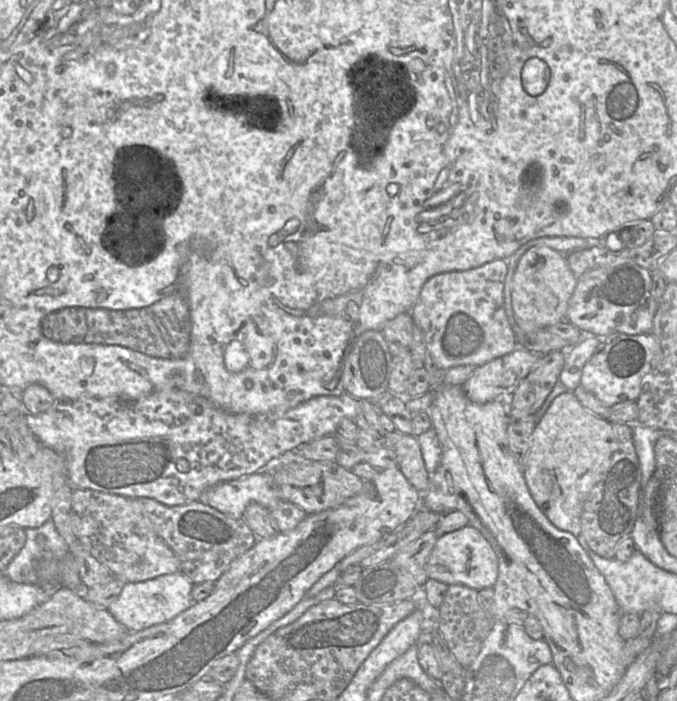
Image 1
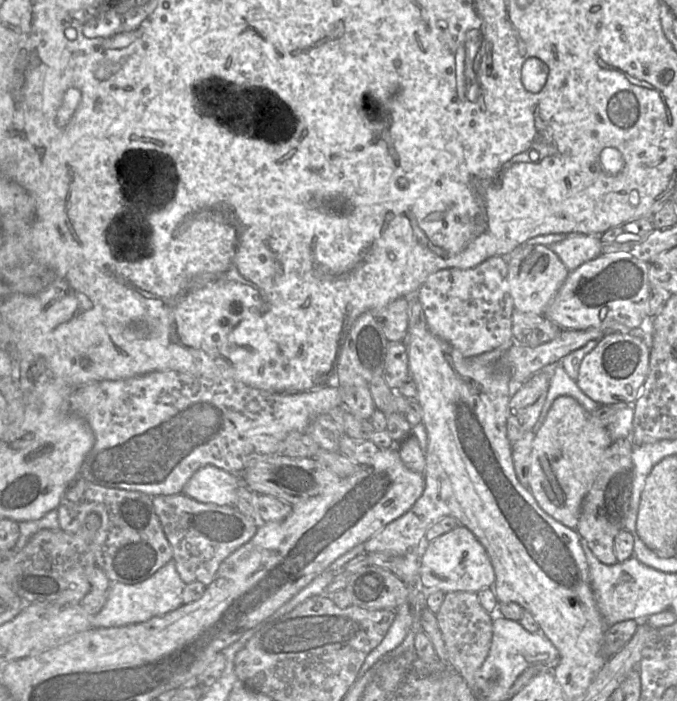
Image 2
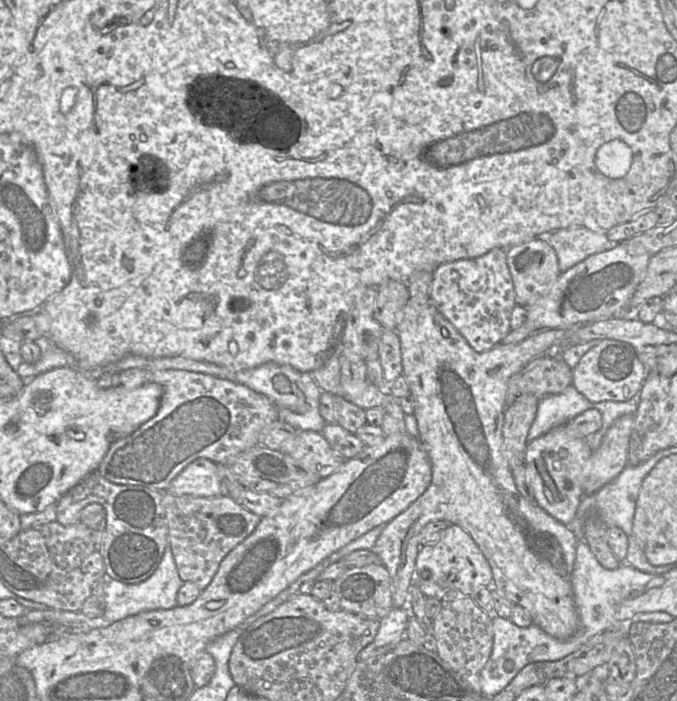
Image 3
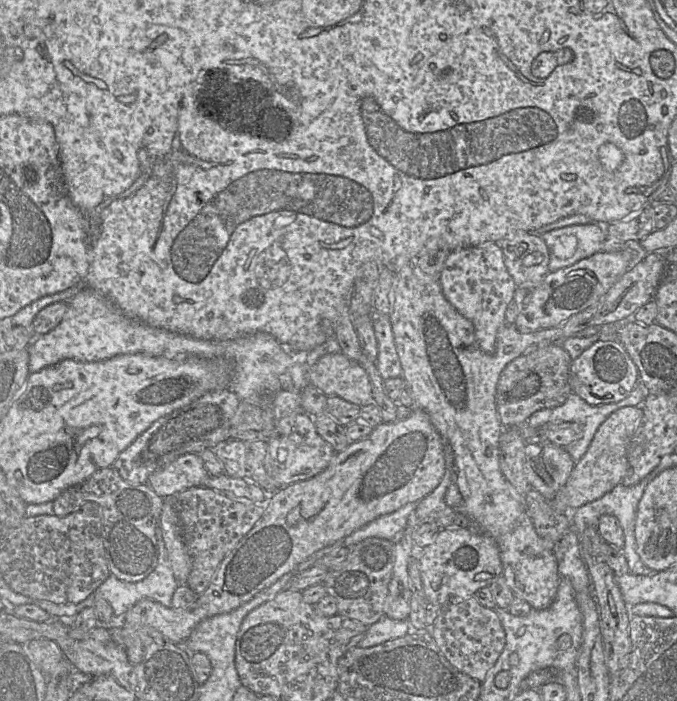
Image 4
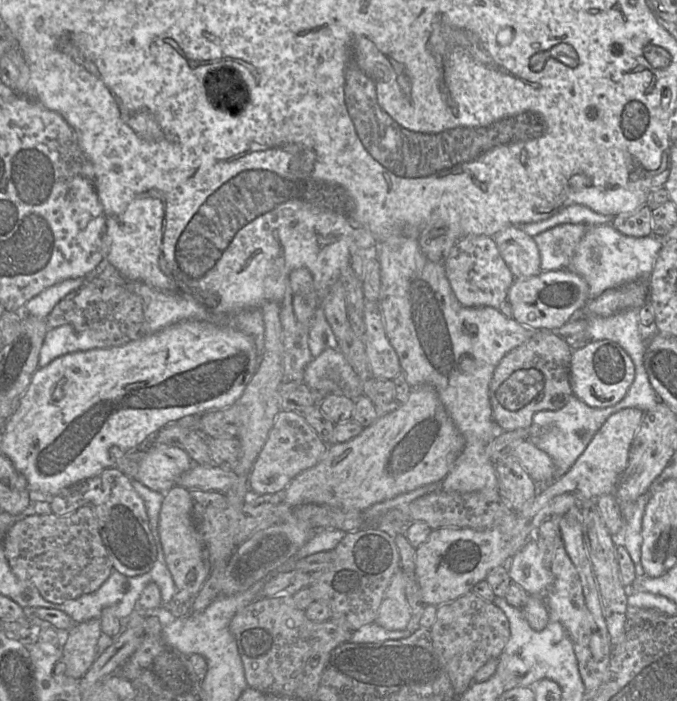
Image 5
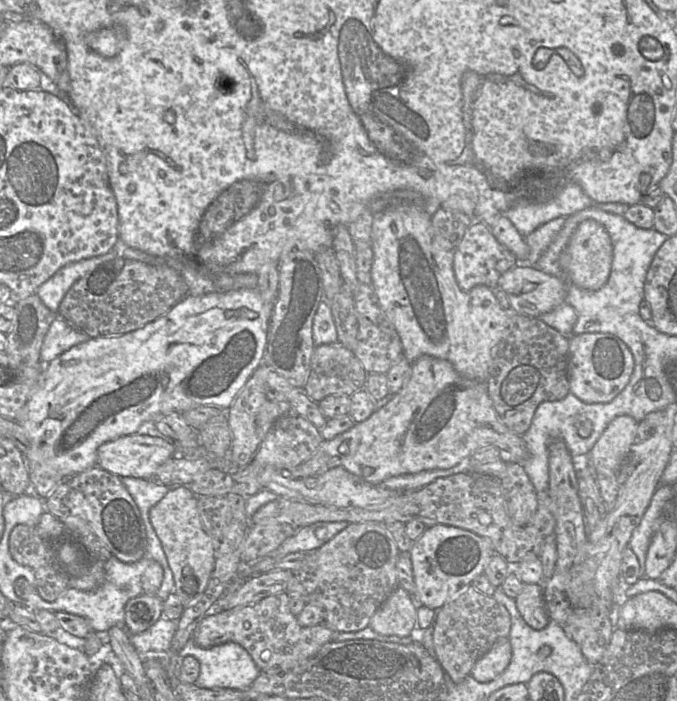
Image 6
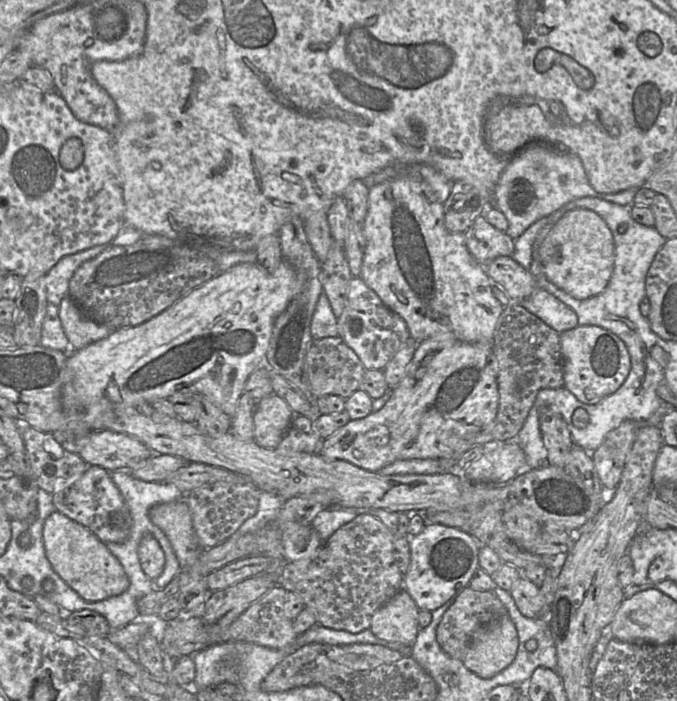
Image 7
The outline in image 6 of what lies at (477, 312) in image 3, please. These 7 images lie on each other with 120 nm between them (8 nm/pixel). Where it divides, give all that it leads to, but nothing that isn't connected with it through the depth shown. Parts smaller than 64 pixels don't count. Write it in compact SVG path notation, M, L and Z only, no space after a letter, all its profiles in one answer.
M476 221L468 228L455 249L453 270L458 286L463 291L470 291L477 285L495 290L502 274L517 264L516 256L495 238L491 228L482 221Z

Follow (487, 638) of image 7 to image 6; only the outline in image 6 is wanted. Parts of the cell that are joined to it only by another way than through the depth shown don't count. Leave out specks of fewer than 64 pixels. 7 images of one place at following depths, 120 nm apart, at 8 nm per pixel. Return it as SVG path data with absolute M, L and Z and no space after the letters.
M508 638L498 641L473 666L471 675L480 683L487 683L502 674L512 657L511 644Z

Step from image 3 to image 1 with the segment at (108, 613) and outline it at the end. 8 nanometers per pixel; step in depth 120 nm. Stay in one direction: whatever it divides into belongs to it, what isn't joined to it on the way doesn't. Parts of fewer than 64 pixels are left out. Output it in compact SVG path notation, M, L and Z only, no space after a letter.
M181 571L160 575L146 581L126 582L118 598L107 609L129 631L140 631L168 622L192 606L193 586L194 583Z

